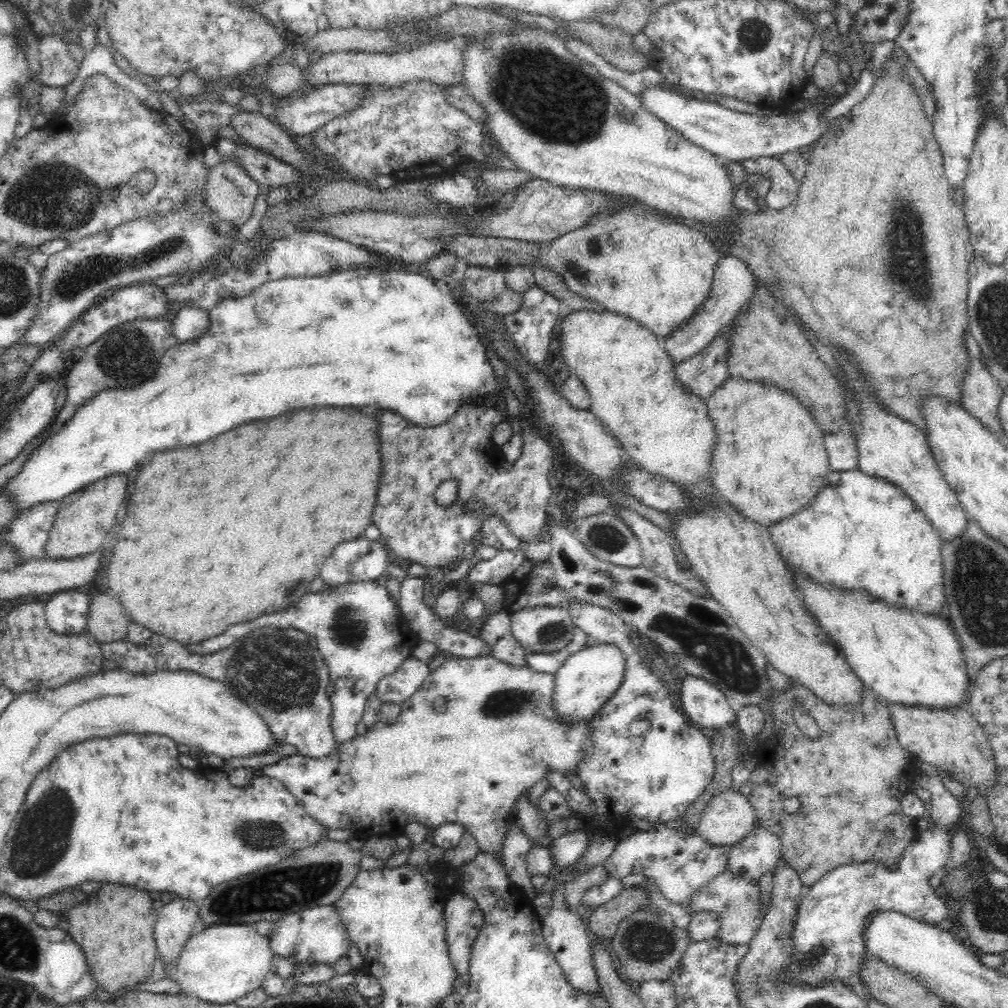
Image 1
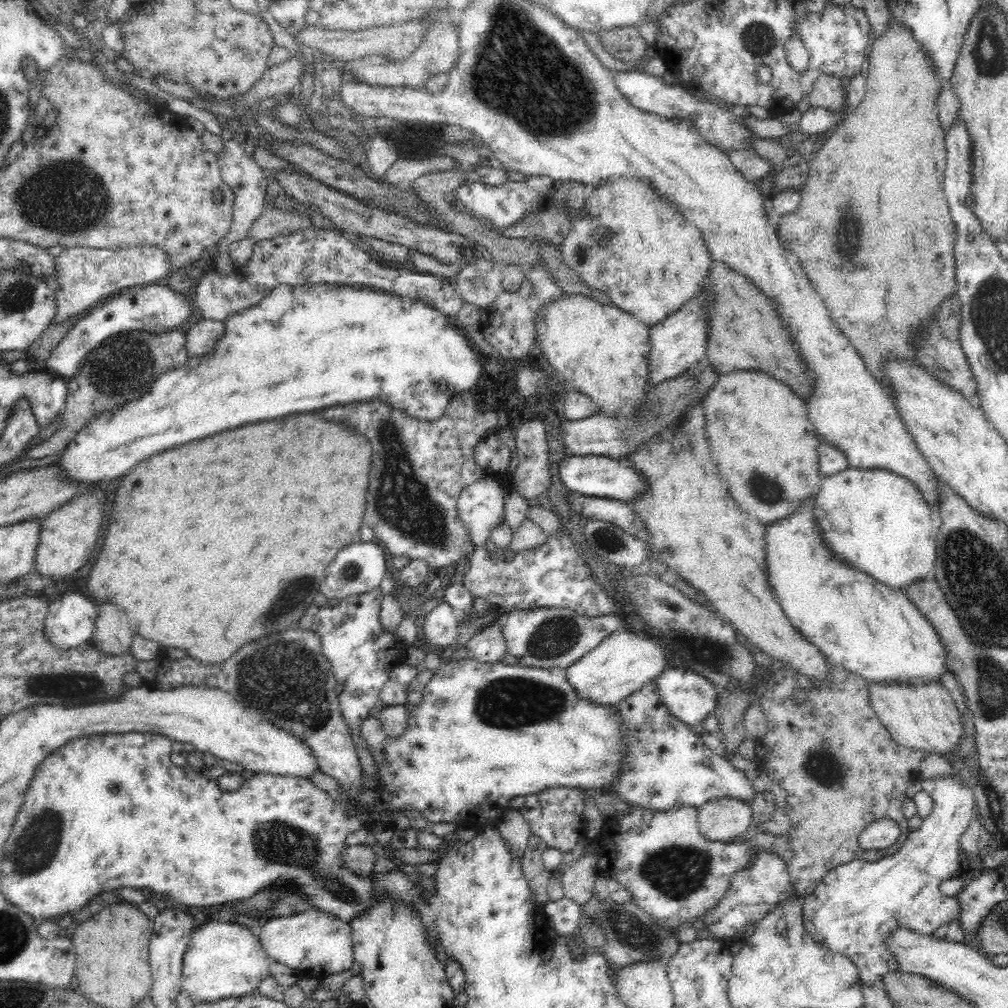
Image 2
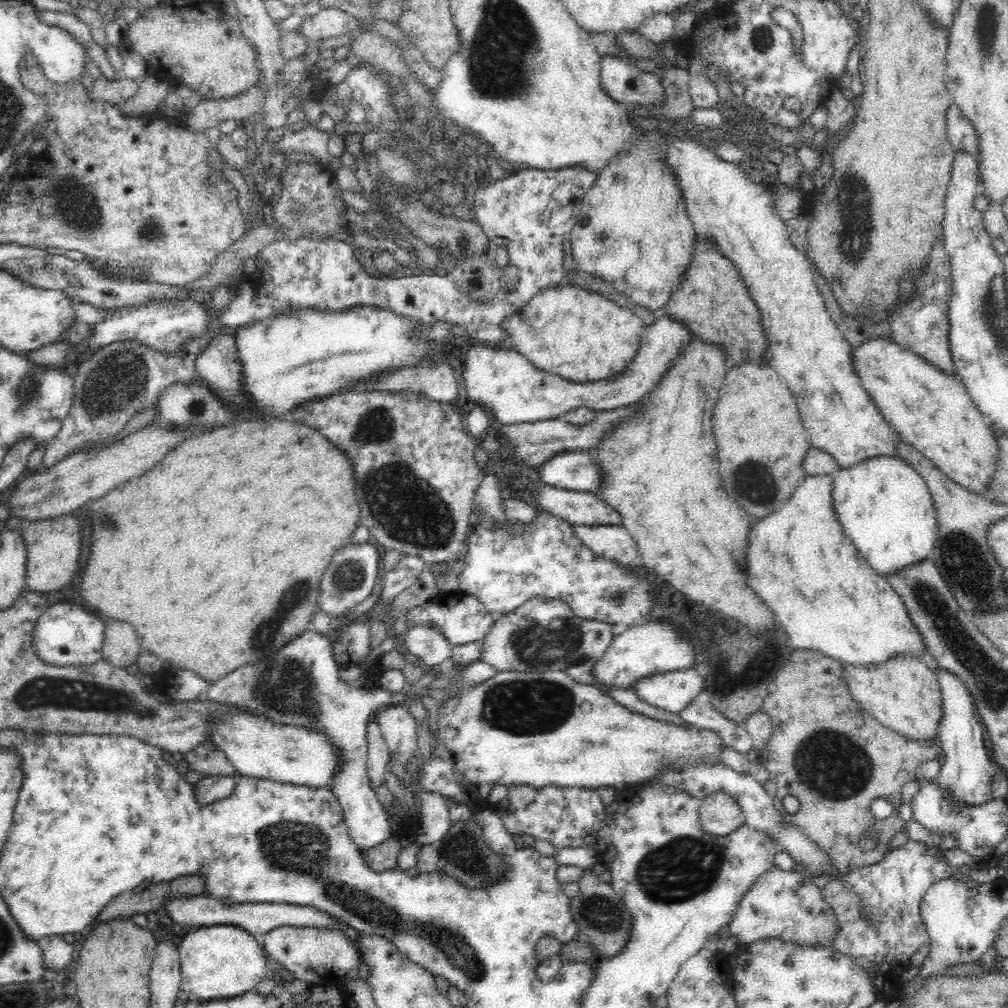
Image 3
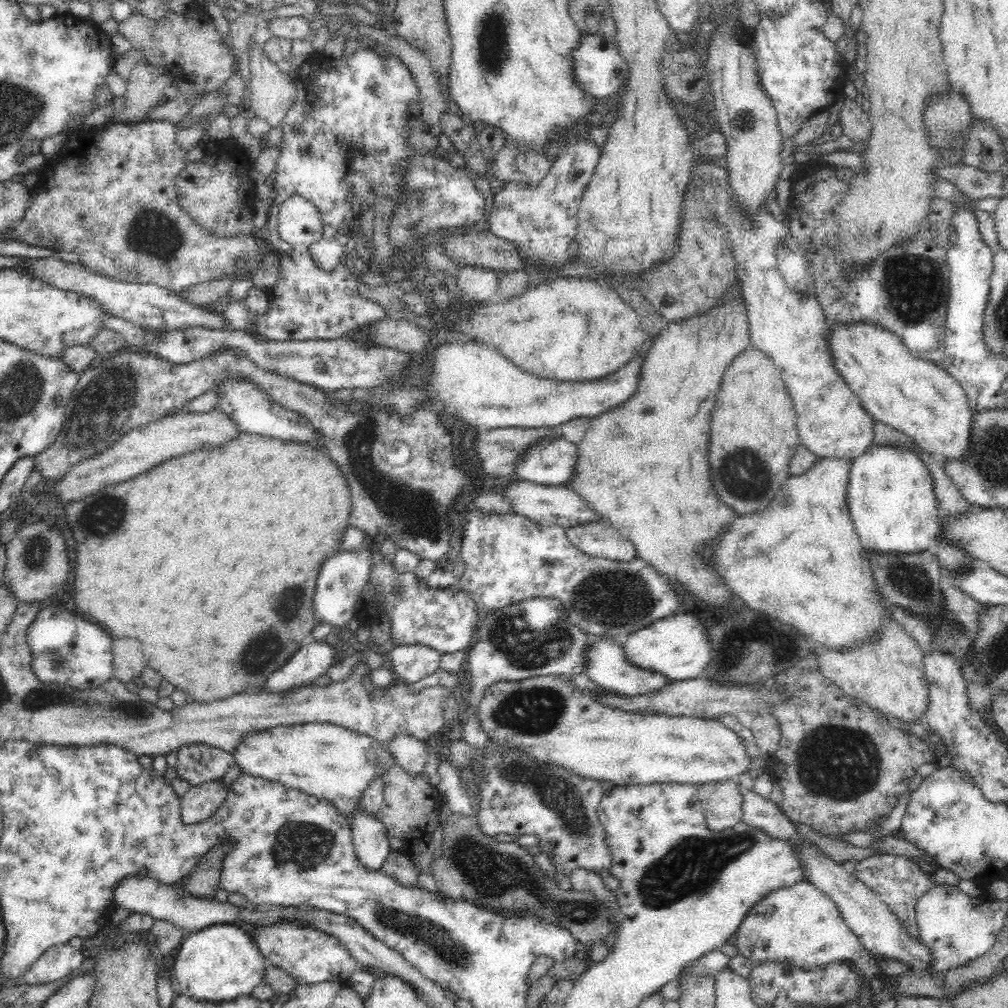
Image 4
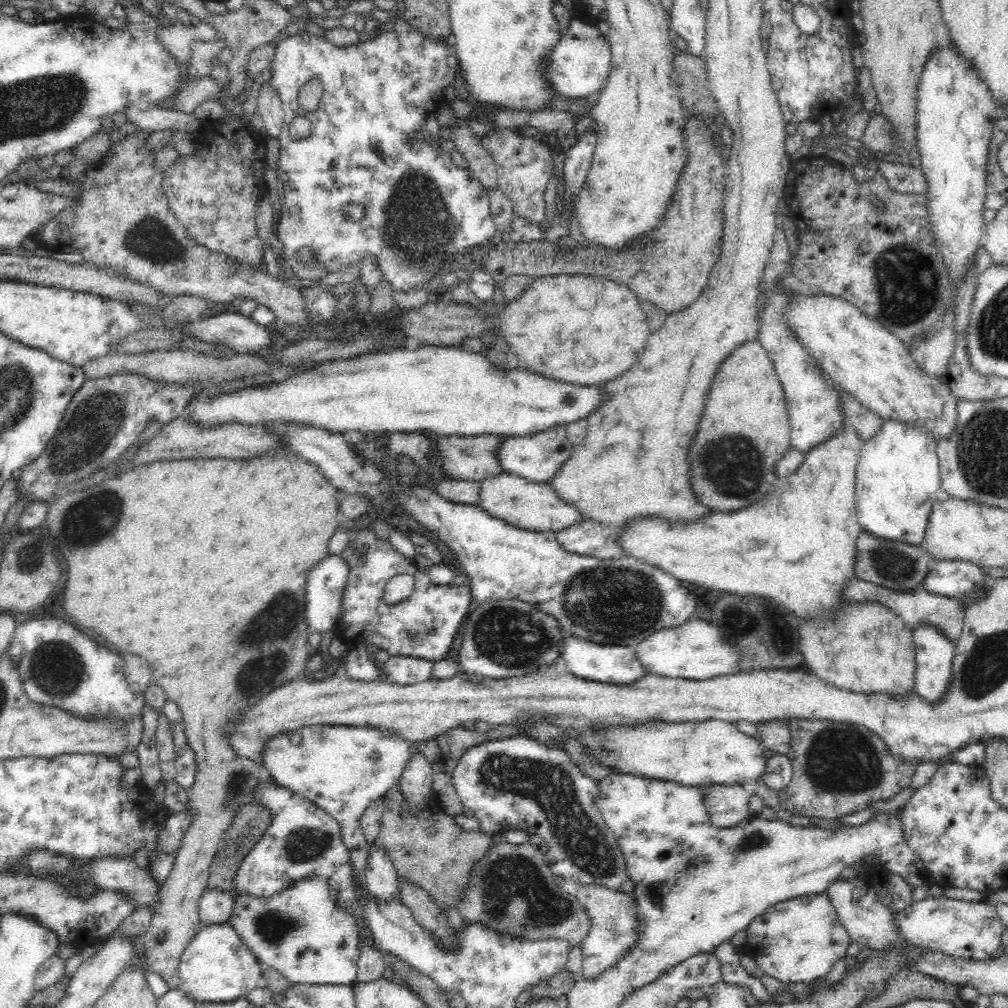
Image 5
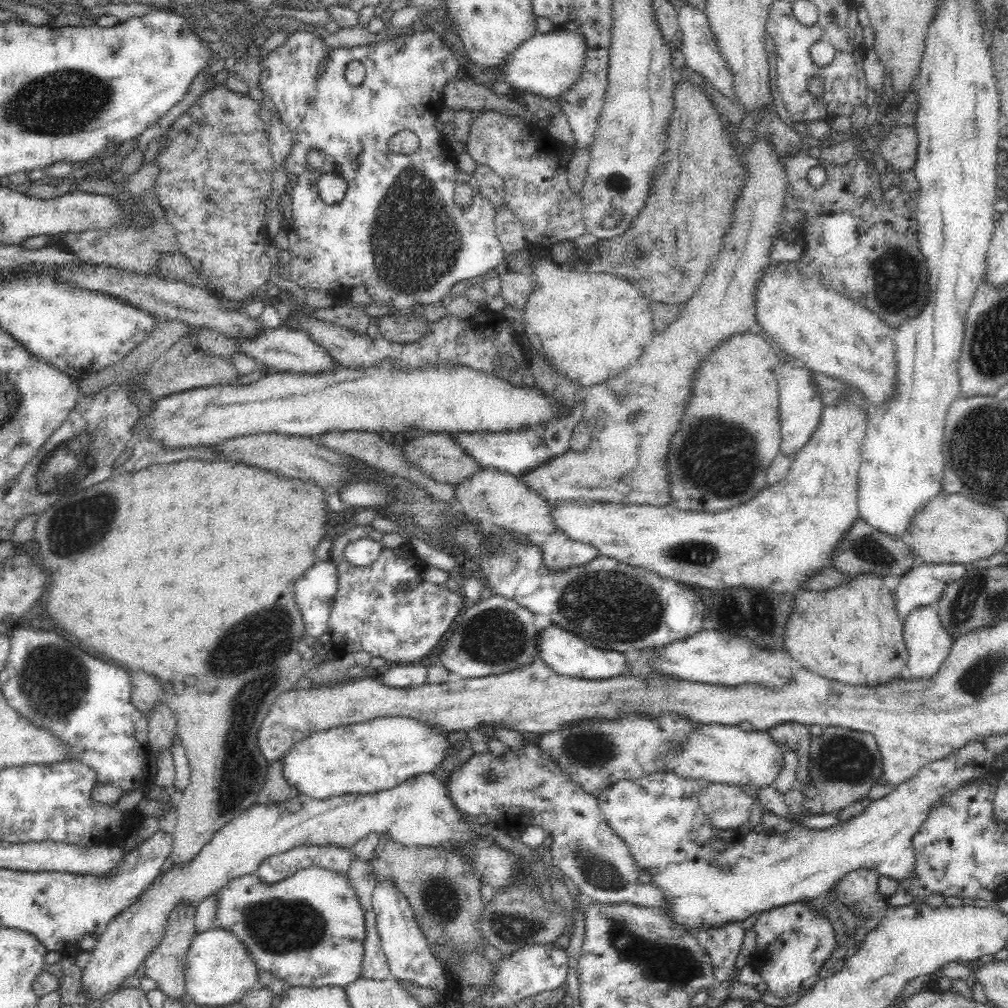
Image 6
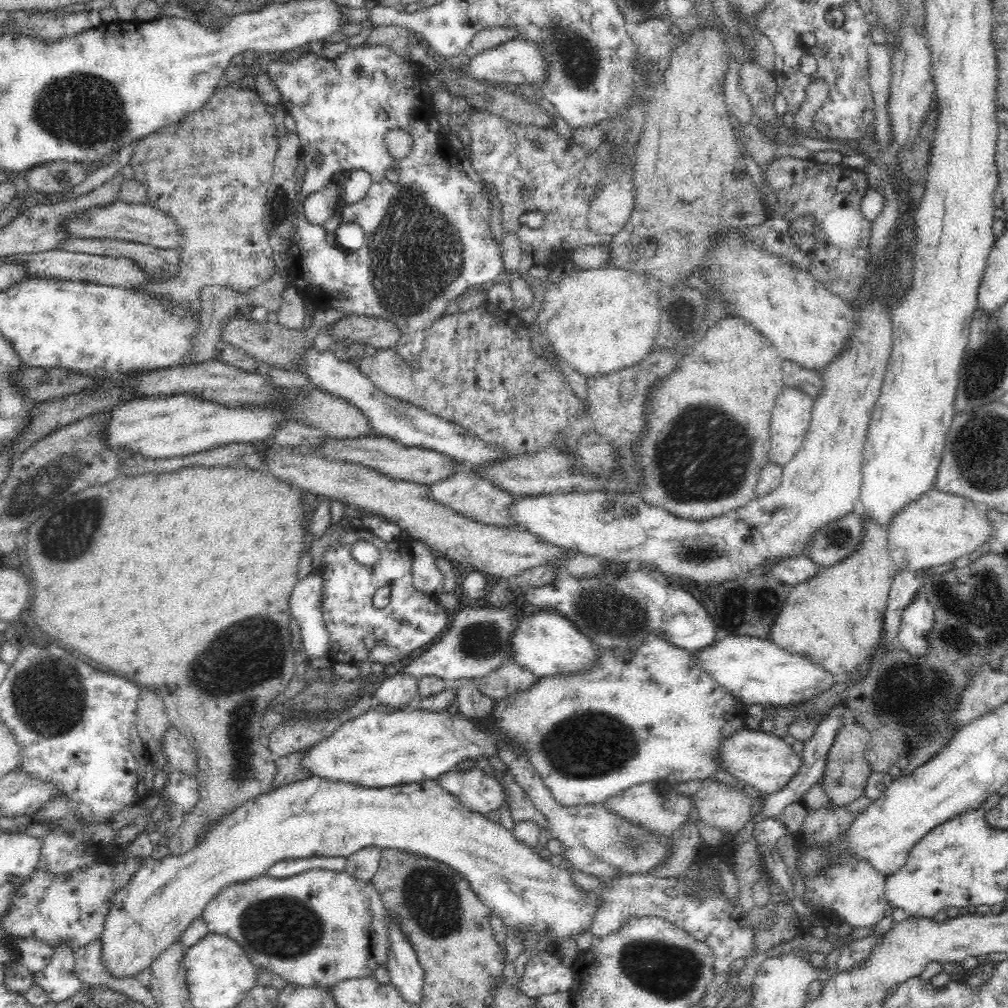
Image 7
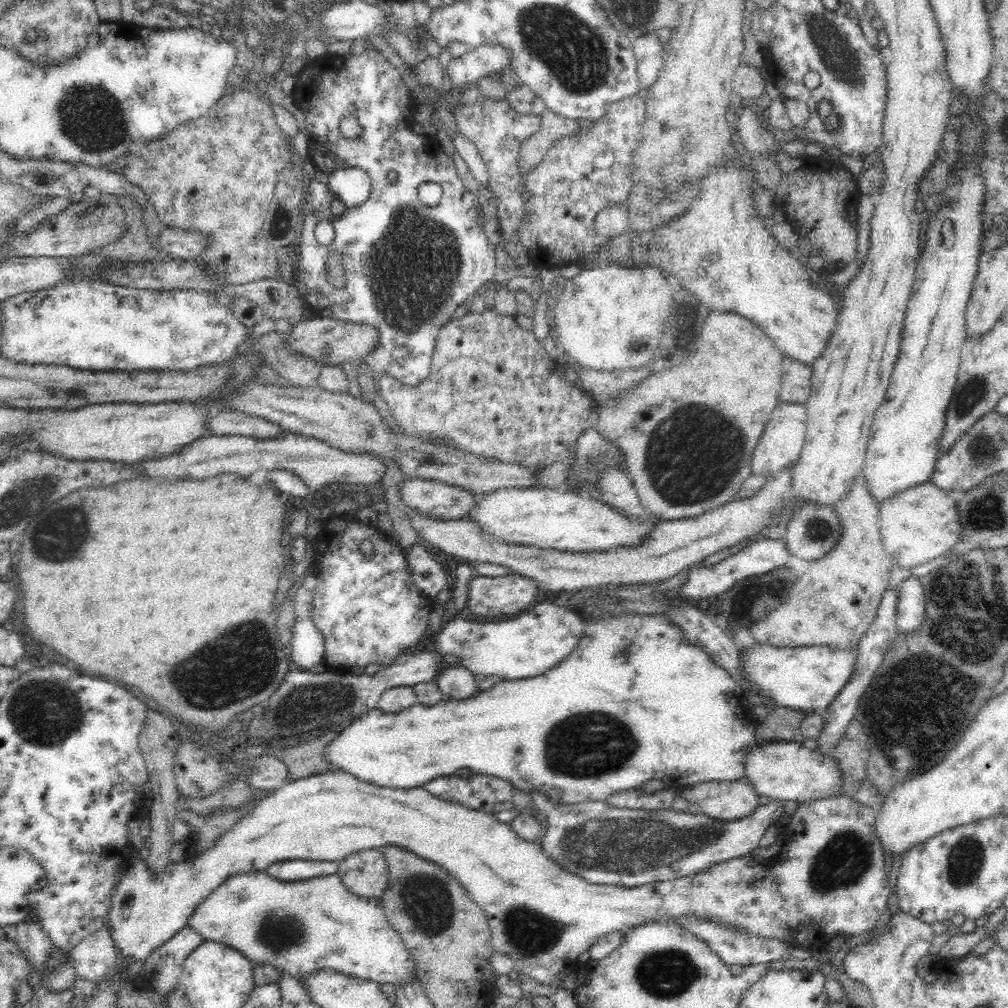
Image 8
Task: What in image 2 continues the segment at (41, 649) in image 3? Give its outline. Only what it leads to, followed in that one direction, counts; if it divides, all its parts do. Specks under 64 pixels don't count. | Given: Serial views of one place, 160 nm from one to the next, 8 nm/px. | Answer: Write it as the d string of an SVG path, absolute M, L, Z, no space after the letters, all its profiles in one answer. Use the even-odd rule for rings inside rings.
M64 594L60 600L50 602L43 628L47 642L64 652L76 650L78 646L92 644L97 607L98 603L82 594Z

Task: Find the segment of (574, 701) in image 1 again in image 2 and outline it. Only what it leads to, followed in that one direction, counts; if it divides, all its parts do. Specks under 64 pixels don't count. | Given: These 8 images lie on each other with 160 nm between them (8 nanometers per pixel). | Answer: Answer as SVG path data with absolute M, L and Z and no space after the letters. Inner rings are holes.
M618 630L605 638L598 648L580 658L572 667L568 667L565 672L568 675L568 683L580 698L614 707L633 692L642 690L644 686L656 680L669 668L669 661L667 650L646 633Z

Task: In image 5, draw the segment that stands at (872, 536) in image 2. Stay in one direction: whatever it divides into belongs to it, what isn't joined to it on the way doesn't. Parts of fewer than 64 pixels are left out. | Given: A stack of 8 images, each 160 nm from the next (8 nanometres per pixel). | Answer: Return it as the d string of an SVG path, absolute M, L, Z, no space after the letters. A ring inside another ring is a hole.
M882 420L880 430L861 448L855 472L857 521L870 534L918 546L941 488L936 437L929 431L900 422Z

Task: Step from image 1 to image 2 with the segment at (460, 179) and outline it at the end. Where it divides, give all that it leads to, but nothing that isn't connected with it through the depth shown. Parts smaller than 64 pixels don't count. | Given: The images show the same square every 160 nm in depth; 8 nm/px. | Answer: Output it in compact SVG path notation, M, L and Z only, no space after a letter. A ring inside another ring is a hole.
M543 175L525 177L523 182L508 180L499 186L488 185L473 178L467 186L462 186L462 188L458 186L450 199L454 206L466 210L474 218L484 222L490 221L488 226L494 232L503 234L506 230L518 226L520 221L532 213L548 210L549 206L557 206L556 210L565 210L568 219L572 220L584 208L590 193L590 189L582 182L552 181L550 177Z

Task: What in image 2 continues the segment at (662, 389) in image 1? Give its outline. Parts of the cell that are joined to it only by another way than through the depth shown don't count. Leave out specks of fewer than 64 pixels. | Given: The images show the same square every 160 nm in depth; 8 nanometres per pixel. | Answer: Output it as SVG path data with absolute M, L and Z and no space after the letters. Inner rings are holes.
M560 294L560 298L554 299L553 302L547 303L545 308L542 308L540 315L536 316L536 332L534 332L534 342L538 342L540 353L548 364L553 368L554 372L558 374L560 378L565 380L567 388L572 391L576 390L589 396L592 402L597 406L598 410L611 414L612 416L632 416L636 410L638 410L638 404L640 400L644 400L646 394L648 394L648 326L639 320L636 320L632 314L617 308L615 305L605 306L597 302L586 295L582 294Z

